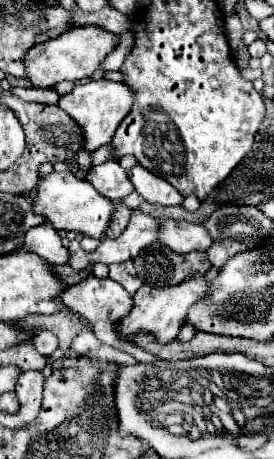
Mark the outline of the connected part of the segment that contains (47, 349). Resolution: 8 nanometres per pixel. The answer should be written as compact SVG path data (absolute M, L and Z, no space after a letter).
M49 330L37 332L37 334L33 336L33 346L37 348L40 354L49 356L55 351L55 348L57 348L57 336L55 336L53 332L49 332Z

